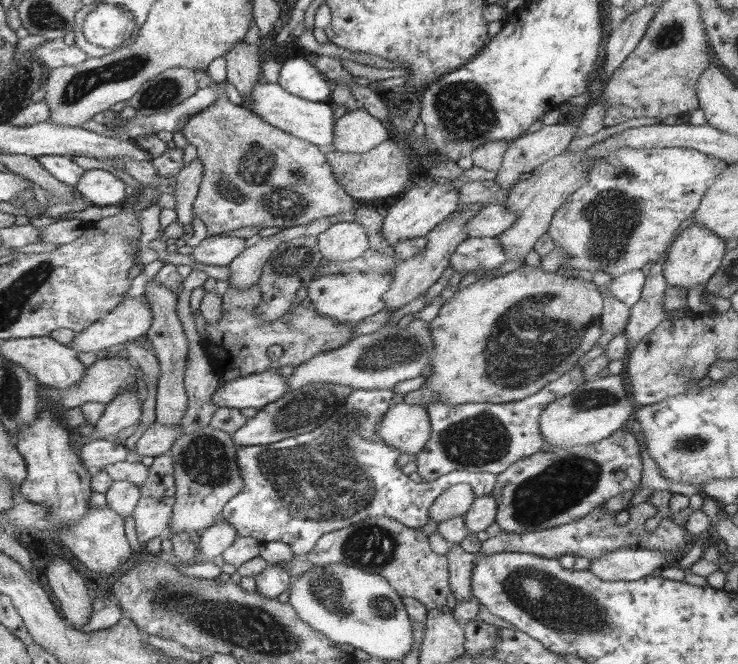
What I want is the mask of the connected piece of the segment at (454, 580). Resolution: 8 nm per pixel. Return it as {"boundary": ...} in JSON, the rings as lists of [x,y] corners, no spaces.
{"boundary":[[[454,544],[446,558],[450,562],[450,590],[454,598],[458,602],[472,600],[472,575],[476,554],[464,551],[460,544]]]}

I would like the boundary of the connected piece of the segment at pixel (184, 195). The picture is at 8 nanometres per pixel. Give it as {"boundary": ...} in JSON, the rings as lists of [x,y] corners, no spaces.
{"boundary":[[[194,159],[190,165],[182,167],[175,174],[176,188],[173,196],[176,199],[175,211],[178,220],[183,224],[192,224],[195,217],[193,213],[193,202],[196,200],[201,183],[202,163]]]}

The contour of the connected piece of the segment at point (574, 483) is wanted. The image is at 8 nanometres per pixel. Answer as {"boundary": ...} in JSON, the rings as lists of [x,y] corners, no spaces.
{"boundary":[[[620,429],[614,435],[594,444],[577,445],[568,448],[551,448],[538,451],[535,455],[518,460],[497,475],[491,495],[497,502],[495,521],[506,533],[526,533],[547,530],[584,518],[606,500],[627,490],[638,488],[642,478],[640,444],[630,430]]]}

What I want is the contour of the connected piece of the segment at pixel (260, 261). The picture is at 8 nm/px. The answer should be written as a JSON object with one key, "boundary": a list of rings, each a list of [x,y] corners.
{"boundary":[[[274,235],[274,237],[262,238],[252,247],[246,248],[228,266],[230,286],[242,290],[248,289],[250,285],[256,285],[261,278],[263,268],[284,242],[286,241],[279,240]]]}

